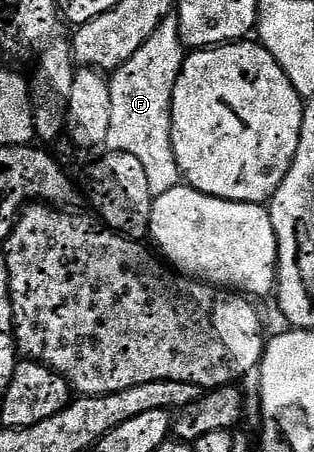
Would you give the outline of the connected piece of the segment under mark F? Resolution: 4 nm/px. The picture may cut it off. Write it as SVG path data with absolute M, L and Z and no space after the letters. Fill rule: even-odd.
M172 16L133 52L133 56L110 75L113 116L106 145L141 160L153 195L169 192L181 184L181 173L171 139L171 101L177 76L183 67L185 47L179 35L179 19Z

